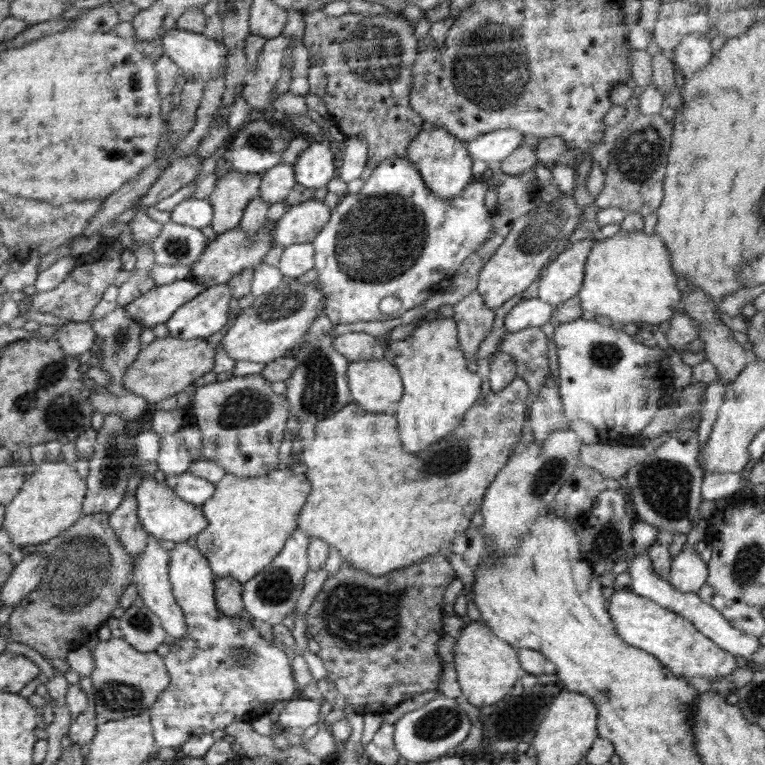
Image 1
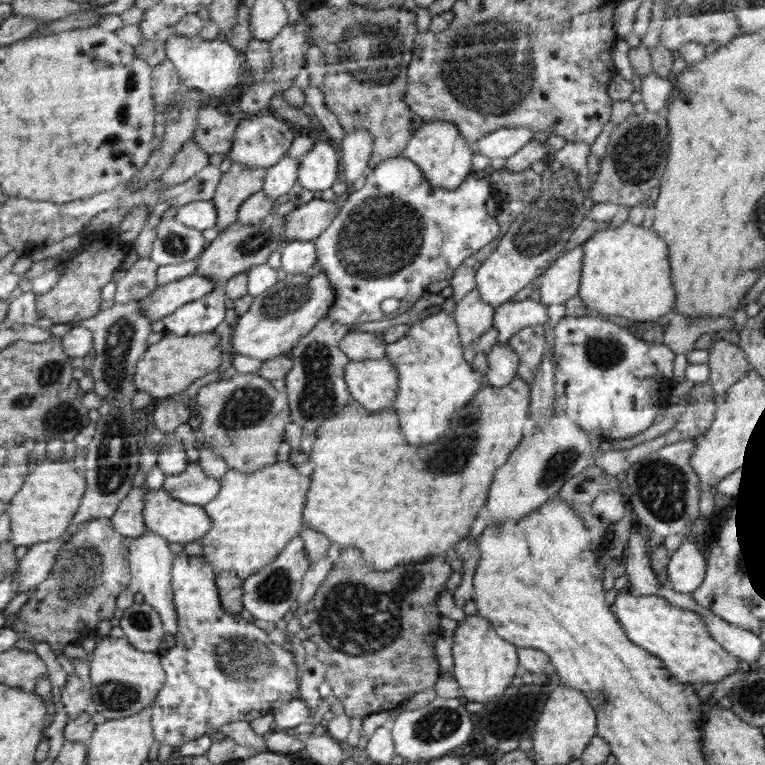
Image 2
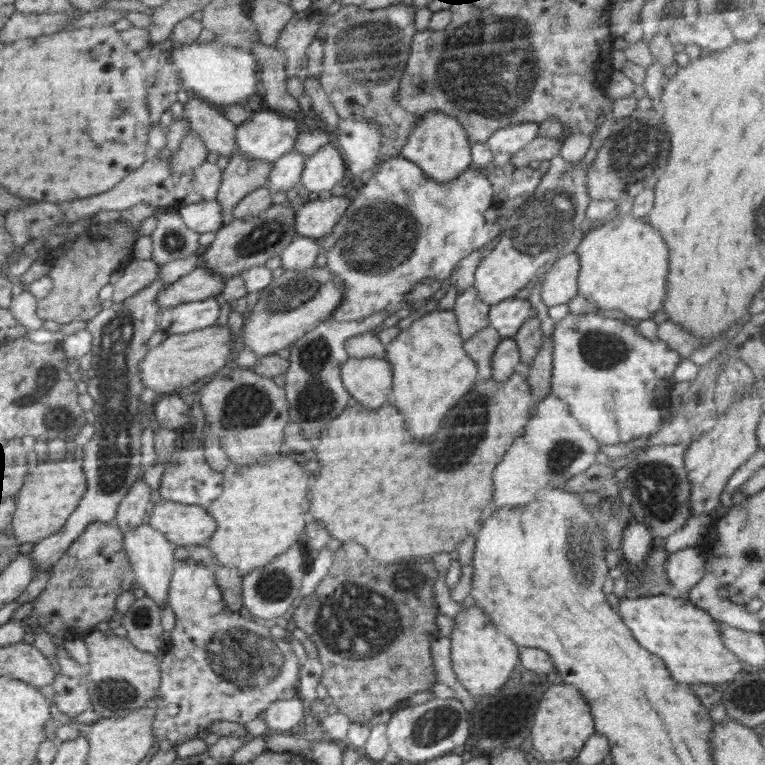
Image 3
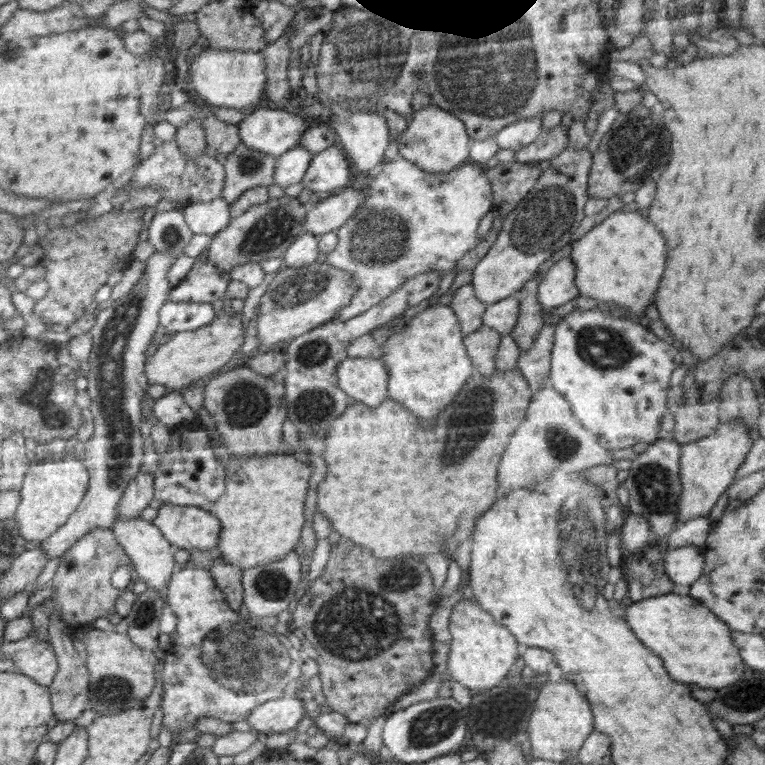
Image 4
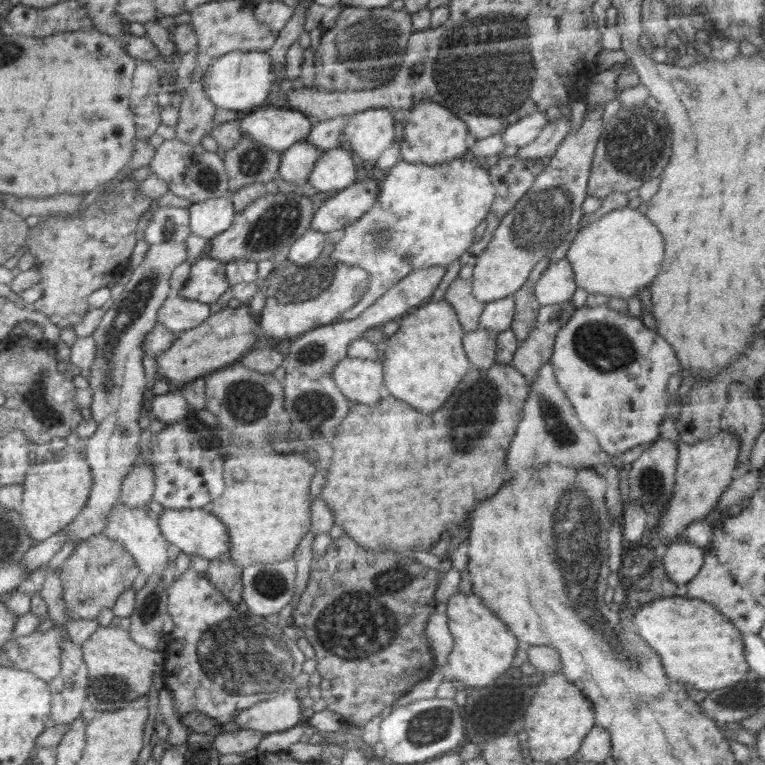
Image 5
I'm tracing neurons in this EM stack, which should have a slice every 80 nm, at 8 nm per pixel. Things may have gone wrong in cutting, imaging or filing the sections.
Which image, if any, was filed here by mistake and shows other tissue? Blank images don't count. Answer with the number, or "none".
none

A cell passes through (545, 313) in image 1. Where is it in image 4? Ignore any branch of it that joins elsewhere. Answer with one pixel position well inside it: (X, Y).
(503, 317)

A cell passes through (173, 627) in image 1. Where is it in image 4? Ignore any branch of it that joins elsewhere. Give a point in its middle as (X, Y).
(153, 561)

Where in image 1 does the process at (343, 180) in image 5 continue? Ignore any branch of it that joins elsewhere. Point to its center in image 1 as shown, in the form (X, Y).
(315, 168)

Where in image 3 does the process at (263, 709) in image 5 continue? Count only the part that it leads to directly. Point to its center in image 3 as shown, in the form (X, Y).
(288, 713)

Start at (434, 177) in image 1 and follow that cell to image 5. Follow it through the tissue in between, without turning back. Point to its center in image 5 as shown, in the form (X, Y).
(434, 135)

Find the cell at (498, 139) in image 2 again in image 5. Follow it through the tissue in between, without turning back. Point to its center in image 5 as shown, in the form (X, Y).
(521, 134)

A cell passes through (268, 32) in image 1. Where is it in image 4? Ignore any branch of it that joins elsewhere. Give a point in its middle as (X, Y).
(276, 17)

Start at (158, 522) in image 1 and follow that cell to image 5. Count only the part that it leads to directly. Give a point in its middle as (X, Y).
(197, 532)

